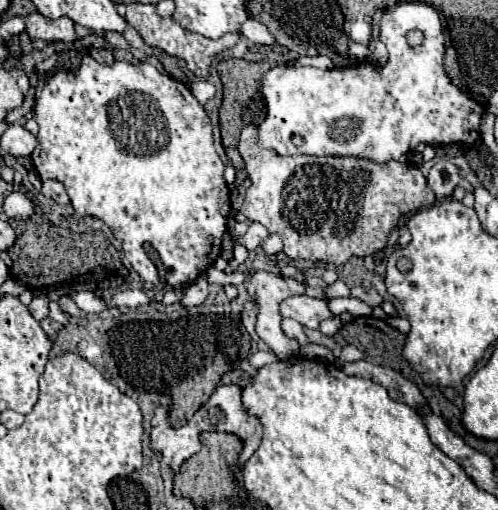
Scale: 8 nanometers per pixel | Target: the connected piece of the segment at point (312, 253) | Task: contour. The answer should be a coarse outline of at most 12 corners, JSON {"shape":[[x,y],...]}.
{"shape":[[242,129],[240,213],[342,265],[436,203],[410,163],[278,155]]}

